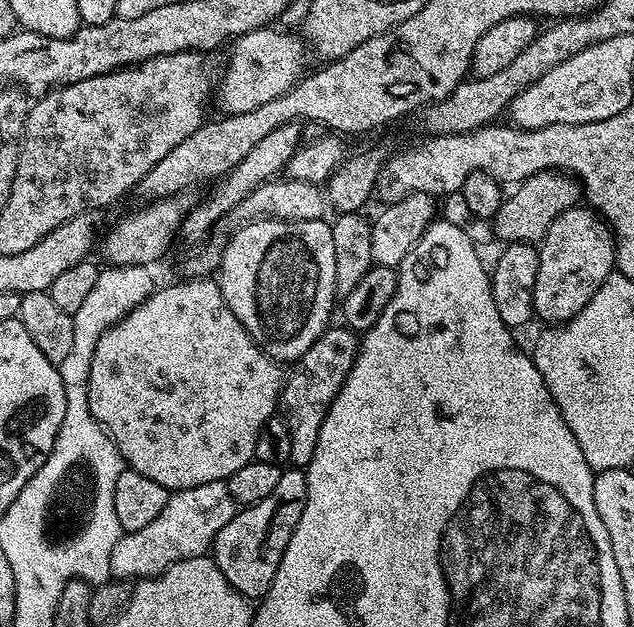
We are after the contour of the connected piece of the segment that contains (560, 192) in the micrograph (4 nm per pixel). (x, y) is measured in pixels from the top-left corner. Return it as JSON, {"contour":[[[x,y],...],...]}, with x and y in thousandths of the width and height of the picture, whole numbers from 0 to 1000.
{"contour":[[[855,271],[811,298],[812,311],[795,314],[790,332],[778,349],[778,373],[789,388],[836,386],[849,389],[856,384],[866,357],[885,338],[899,329],[915,327],[916,297],[905,282],[874,271]]]}

